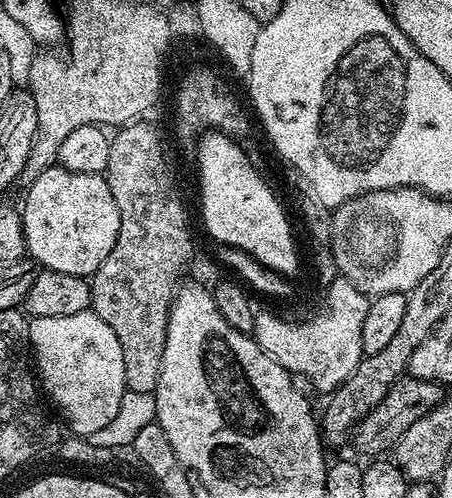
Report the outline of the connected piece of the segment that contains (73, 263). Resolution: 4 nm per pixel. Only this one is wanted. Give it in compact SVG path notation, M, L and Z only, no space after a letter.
M52 167L41 171L35 182L26 186L25 192L27 198L23 201L21 216L30 260L45 269L90 278L97 267L105 263L105 255L113 251L113 243L117 243L117 231L121 231L121 215L117 211L117 203L113 203L113 191L109 191L106 176L97 173L81 175L68 169Z

